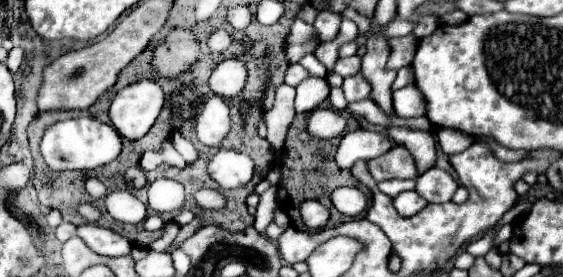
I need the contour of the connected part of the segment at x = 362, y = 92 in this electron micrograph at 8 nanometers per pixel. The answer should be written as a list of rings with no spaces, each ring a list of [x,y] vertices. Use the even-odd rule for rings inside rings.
[[[360,72],[356,76],[344,78],[344,86],[342,88],[344,88],[344,94],[346,94],[348,102],[366,100],[366,98],[370,98],[370,92],[372,92],[372,86],[368,84],[368,80]]]

